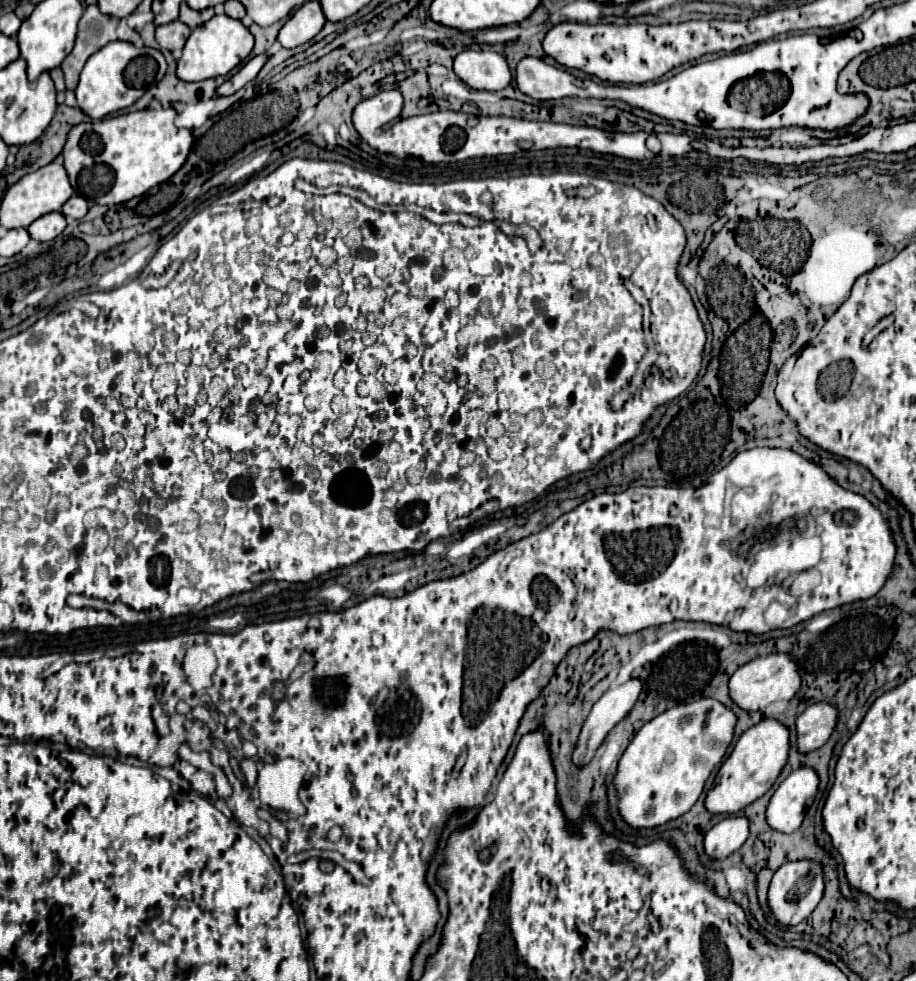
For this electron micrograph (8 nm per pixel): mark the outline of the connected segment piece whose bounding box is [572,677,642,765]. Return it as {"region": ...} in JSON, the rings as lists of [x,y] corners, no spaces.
{"region":[[[632,677],[612,689],[608,689],[592,707],[588,719],[584,721],[580,739],[578,739],[578,747],[572,755],[572,761],[576,765],[584,765],[592,759],[594,751],[598,749],[598,745],[604,741],[604,737],[608,735],[608,731],[620,721],[624,719],[630,709],[634,707],[634,703],[638,701],[642,691],[642,683],[638,677]]]}

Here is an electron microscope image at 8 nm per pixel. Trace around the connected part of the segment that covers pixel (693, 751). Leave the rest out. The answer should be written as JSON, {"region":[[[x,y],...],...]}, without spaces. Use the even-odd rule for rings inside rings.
{"region":[[[716,699],[680,703],[648,721],[618,763],[618,807],[626,823],[632,827],[656,827],[684,815],[698,801],[710,773],[726,755],[736,723],[736,713]]]}

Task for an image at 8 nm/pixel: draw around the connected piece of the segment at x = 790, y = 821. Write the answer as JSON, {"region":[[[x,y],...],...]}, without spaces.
{"region":[[[800,767],[792,771],[770,799],[766,811],[768,825],[782,833],[796,831],[804,821],[806,809],[814,803],[818,783],[818,773],[812,767]]]}

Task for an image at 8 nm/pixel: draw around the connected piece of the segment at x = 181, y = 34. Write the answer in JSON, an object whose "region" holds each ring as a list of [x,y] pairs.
{"region":[[[172,21],[168,25],[156,27],[156,41],[158,41],[160,49],[172,51],[174,57],[178,59],[190,33],[192,33],[192,29],[188,25],[184,25],[182,21]]]}

